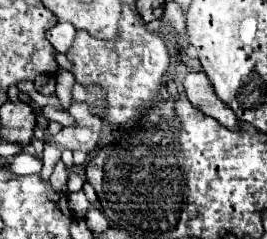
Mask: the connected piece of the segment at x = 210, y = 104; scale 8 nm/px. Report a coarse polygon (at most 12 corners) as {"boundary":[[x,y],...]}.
{"boundary":[[203,72],[183,80],[187,98],[199,112],[225,128],[241,130],[233,110],[215,96]]}

